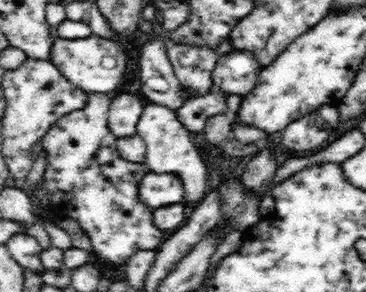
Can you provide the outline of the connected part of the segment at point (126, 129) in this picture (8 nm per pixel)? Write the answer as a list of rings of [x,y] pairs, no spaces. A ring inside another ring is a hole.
[[[122,92],[111,94],[107,126],[112,136],[118,139],[137,134],[136,125],[138,125],[142,111],[144,111],[144,105],[136,94]]]

